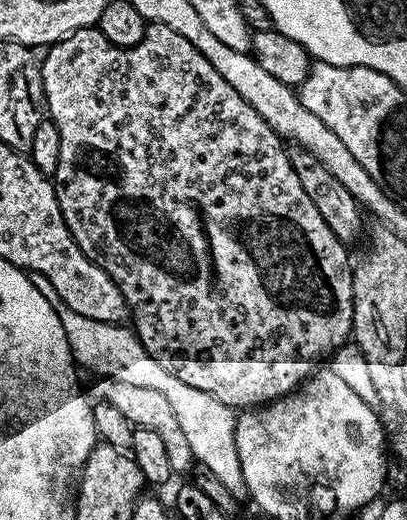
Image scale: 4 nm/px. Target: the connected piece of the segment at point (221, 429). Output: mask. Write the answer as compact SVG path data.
M31 275L33 285L49 305L57 313L61 321L61 329L65 329L65 337L69 341L71 357L80 368L87 371L96 371L96 376L112 379L113 381L125 381L125 385L137 385L144 389L157 389L157 393L163 394L169 400L181 430L189 440L189 449L193 449L195 463L200 467L209 469L209 473L217 476L217 481L233 493L233 497L240 501L248 498L247 487L243 484L241 473L241 457L237 457L237 441L235 440L236 412L225 406L217 397L209 393L201 393L201 389L193 389L193 385L185 385L185 381L177 381L173 373L168 373L161 364L153 361L141 345L141 341L135 336L134 330L123 323L106 323L105 321L93 321L93 317L81 317L81 313L73 313L61 297L57 297L57 289L49 285L49 280L44 275Z

